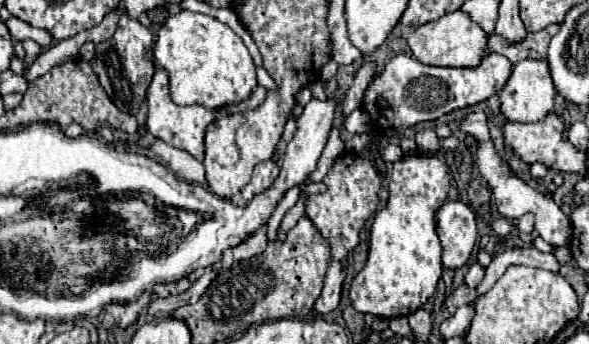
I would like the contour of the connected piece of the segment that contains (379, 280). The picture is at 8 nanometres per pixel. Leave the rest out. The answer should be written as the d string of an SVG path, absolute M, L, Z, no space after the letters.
M411 154L393 164L393 174L389 182L389 200L387 206L375 216L369 238L369 258L365 268L353 278L349 288L351 304L361 314L371 314L375 318L401 318L419 310L437 288L441 278L441 244L435 232L435 212L445 202L449 192L449 174L447 166L435 156Z

